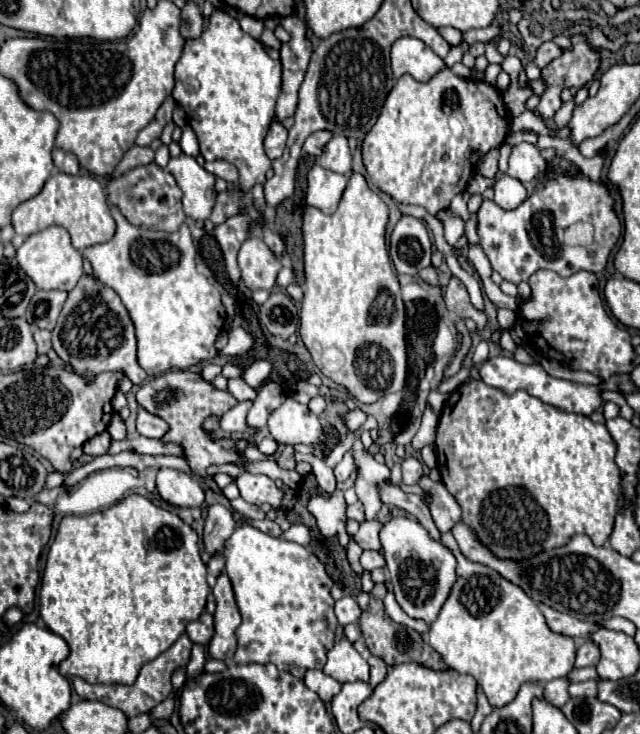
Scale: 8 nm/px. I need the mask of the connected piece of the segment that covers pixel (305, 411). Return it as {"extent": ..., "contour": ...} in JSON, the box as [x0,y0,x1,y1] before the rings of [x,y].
{"extent":[268,397,322,445],"contour":[[[290,397],[270,413],[268,429],[282,445],[312,445],[322,437],[320,419],[308,409],[308,405],[302,405]]]}

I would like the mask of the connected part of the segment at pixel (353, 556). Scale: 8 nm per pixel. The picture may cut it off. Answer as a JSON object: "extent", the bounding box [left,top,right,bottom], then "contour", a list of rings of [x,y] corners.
{"extent":[346,536,363,574],"contour":[[[349,536],[349,544],[348,548],[346,550],[347,559],[353,569],[353,571],[358,574],[362,569],[358,567],[358,560],[357,560],[357,554],[358,552],[363,552],[363,549],[356,543],[356,541],[353,539],[353,536]]]}

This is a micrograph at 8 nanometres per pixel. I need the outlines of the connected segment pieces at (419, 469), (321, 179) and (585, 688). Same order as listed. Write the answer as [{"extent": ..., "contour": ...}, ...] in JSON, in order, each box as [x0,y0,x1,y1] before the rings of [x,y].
[{"extent":[402,457,424,485],"contour":[[[406,457],[406,459],[402,461],[402,481],[404,481],[406,485],[416,483],[416,481],[422,477],[422,473],[424,473],[424,467],[422,467],[422,463],[420,463],[418,459]]]},{"extent":[306,165,348,215],"contour":[[[314,165],[308,173],[306,203],[320,209],[326,215],[332,215],[342,199],[346,185],[348,185],[346,175],[338,175],[334,171],[322,169],[320,165]]]},{"extent":[568,681,596,697],"contour":[[[584,681],[584,683],[572,683],[568,687],[570,697],[596,697],[596,681]]]}]

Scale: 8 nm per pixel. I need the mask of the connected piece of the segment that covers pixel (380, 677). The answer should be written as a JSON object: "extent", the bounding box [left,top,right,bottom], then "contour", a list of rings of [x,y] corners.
{"extent":[368,655,388,687],"contour":[[[374,655],[368,659],[368,665],[370,665],[370,681],[368,683],[372,687],[376,687],[378,683],[384,681],[384,677],[388,673],[388,667],[386,667],[386,663],[380,657],[374,657]]]}

